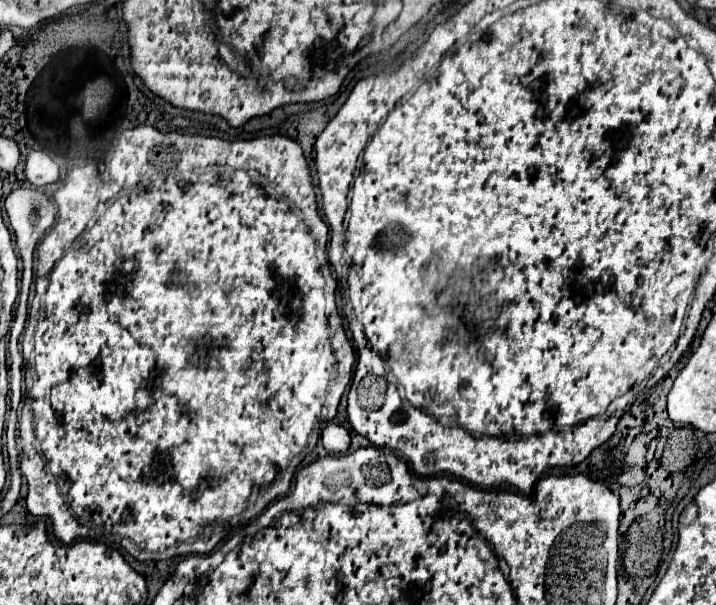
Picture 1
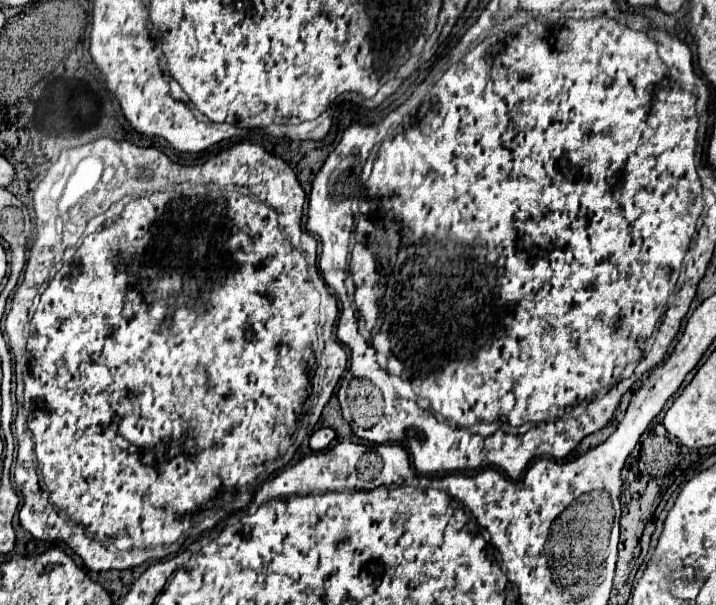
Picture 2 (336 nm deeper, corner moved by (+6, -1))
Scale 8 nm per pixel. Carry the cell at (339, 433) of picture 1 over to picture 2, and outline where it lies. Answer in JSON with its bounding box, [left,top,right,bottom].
[309,427,335,451]

